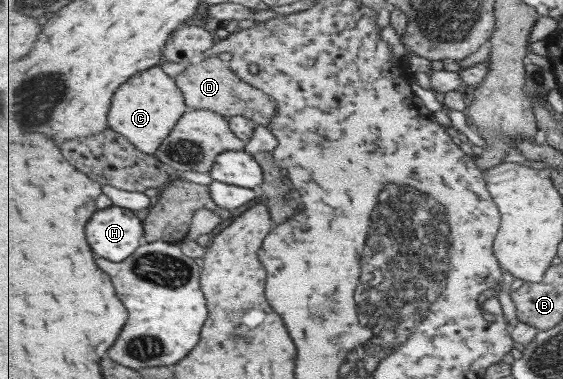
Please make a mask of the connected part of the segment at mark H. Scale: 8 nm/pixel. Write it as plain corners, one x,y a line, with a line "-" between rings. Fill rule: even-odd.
114,206
98,211
86,227
86,233
90,245
94,245
94,253
120,263
142,245
144,225
134,211

